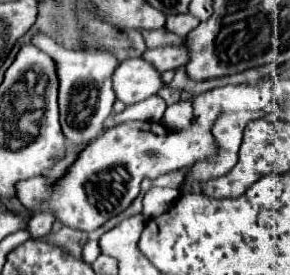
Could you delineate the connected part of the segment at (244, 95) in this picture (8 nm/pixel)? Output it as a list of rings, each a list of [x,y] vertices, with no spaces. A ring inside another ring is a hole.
[[[228,85],[212,89],[194,97],[194,119],[186,131],[170,131],[162,123],[154,121],[128,121],[106,129],[94,139],[82,153],[78,153],[74,165],[64,173],[54,187],[48,185],[46,175],[18,183],[18,199],[36,213],[52,211],[56,221],[76,231],[96,231],[110,217],[122,213],[140,193],[140,181],[144,177],[156,179],[162,173],[192,167],[204,159],[218,155],[218,145],[210,133],[214,119],[228,111],[258,111],[266,109],[274,101],[268,85]],[[148,151],[156,151],[158,157],[148,157]]]

